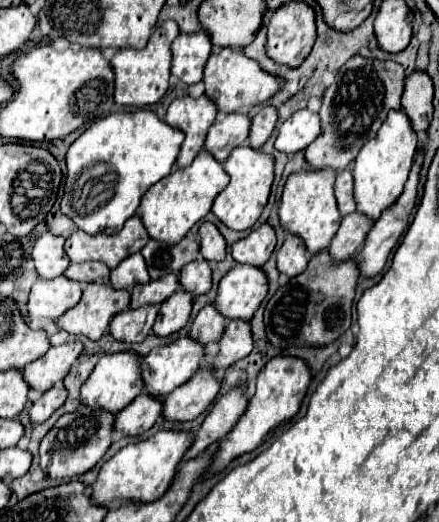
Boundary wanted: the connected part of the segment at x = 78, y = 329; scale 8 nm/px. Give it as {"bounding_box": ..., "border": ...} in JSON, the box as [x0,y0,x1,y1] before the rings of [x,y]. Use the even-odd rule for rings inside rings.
{"bounding_box":[56,284,130,340],"border":[[[88,284],[84,286],[76,308],[70,308],[62,318],[58,318],[56,326],[68,334],[82,334],[90,340],[98,340],[108,328],[112,316],[128,310],[128,304],[130,292]]]}

